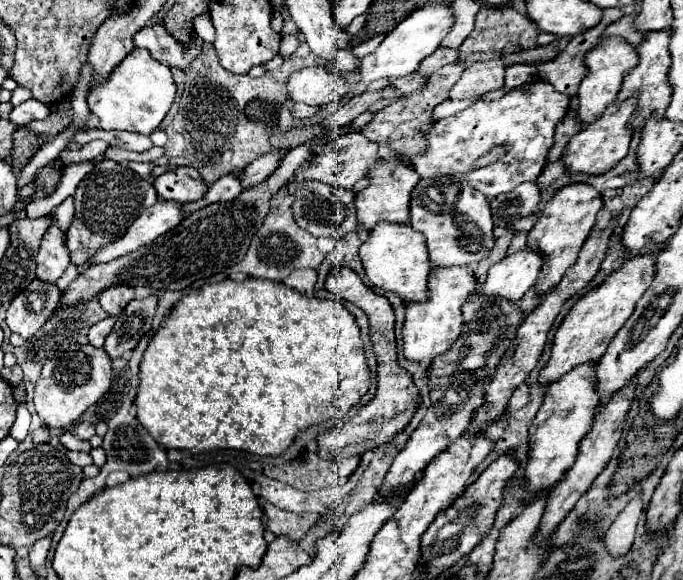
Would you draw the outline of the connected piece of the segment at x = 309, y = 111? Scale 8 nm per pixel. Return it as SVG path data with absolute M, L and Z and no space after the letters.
M296 103L292 107L292 117L294 119L306 119L306 117L312 117L318 113L320 107L310 107L310 105L304 105L304 103Z

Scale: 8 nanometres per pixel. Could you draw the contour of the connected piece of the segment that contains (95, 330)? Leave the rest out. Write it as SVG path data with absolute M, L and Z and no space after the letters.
M106 317L106 319L98 321L98 323L88 331L88 341L90 341L92 347L102 347L102 345L104 345L104 339L106 339L106 335L110 333L114 321L116 321L116 317Z

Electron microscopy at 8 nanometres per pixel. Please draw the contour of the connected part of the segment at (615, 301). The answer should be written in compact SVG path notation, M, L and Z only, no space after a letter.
M660 245L658 251L632 257L620 269L612 271L600 285L592 287L586 295L582 295L578 299L578 303L570 309L570 313L564 317L560 329L556 331L550 361L546 363L546 367L540 373L540 379L538 379L542 385L550 385L550 383L558 381L564 373L574 369L576 365L588 363L588 361L598 361L604 355L612 335L616 335L616 331L626 323L626 319L632 315L638 299L648 289L648 283L652 283L654 273L656 273L654 263L662 249L664 249L664 245Z

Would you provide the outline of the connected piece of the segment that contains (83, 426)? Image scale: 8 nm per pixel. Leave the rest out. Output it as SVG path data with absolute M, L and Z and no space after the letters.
M76 423L72 429L72 435L76 435L78 439L88 441L94 435L94 425L92 423Z

